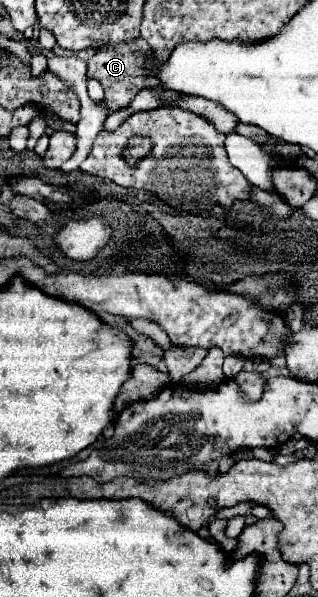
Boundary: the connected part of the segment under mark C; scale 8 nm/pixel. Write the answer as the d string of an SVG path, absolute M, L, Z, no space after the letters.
M137 38L137 40L131 40L131 44L101 44L99 52L87 61L87 77L96 79L105 89L105 102L109 114L113 110L129 106L139 90L155 88L159 84L155 76L145 74L147 70L141 68L141 60L143 60L141 56L145 58L145 56L153 56L153 54L151 54L149 44L143 38Z

